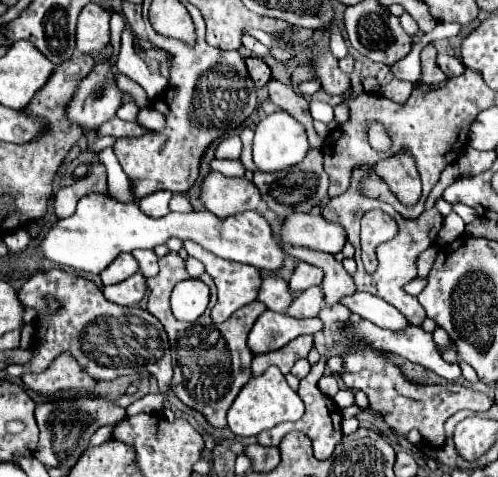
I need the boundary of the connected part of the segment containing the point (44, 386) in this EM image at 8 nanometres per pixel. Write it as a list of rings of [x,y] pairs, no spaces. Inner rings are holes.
[[[61,355],[55,359],[47,371],[41,375],[23,375],[23,383],[33,389],[37,395],[53,395],[63,389],[93,389],[97,385],[95,379],[85,375],[77,361],[71,355]]]

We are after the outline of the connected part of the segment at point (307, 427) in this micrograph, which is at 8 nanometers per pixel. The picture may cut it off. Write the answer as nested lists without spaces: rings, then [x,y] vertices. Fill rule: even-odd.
[[[321,357],[319,363],[315,363],[315,365],[311,367],[311,373],[309,373],[305,379],[301,379],[301,385],[299,385],[299,389],[297,389],[299,397],[301,397],[303,403],[305,403],[305,415],[301,417],[301,421],[283,423],[283,425],[279,425],[279,427],[273,427],[273,429],[267,429],[267,431],[259,433],[259,435],[257,435],[257,443],[259,443],[259,445],[263,445],[263,447],[277,447],[277,445],[281,443],[283,435],[287,435],[289,431],[303,431],[303,433],[309,435],[309,439],[313,441],[313,449],[315,449],[317,459],[327,459],[327,457],[333,453],[335,445],[337,445],[337,443],[341,441],[341,437],[343,437],[343,431],[341,431],[341,421],[343,421],[343,419],[341,419],[341,411],[339,411],[339,407],[333,403],[333,399],[329,399],[327,395],[323,395],[323,393],[319,391],[319,387],[317,387],[317,381],[323,377],[323,367],[325,367],[325,363],[327,363],[327,357]]]

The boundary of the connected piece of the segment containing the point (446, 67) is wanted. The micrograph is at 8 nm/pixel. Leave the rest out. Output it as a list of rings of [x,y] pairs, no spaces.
[[[447,53],[437,55],[437,65],[443,65],[443,73],[445,73],[447,77],[459,77],[459,75],[463,75],[463,71],[465,71],[465,67],[461,65],[461,61],[459,61],[457,57],[447,55]]]

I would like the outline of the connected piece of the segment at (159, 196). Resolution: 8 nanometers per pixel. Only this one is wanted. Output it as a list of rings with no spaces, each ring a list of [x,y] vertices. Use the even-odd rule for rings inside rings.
[[[155,191],[155,193],[151,193],[139,201],[139,209],[145,215],[155,217],[155,219],[165,217],[169,213],[169,199],[171,199],[169,191]]]

